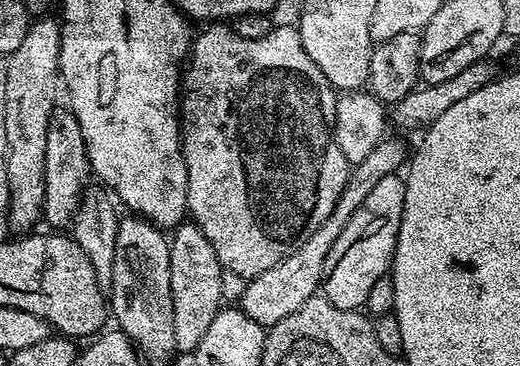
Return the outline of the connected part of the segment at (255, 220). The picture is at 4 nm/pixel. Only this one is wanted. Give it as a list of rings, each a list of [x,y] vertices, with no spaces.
[[[207,25],[203,32],[194,36],[189,47],[189,58],[181,75],[181,146],[183,160],[187,170],[187,210],[190,218],[209,237],[209,245],[213,245],[213,253],[217,253],[217,261],[224,272],[240,275],[243,281],[255,275],[265,273],[274,263],[287,259],[305,241],[309,241],[312,233],[317,233],[321,221],[333,213],[333,205],[341,197],[349,174],[349,164],[345,153],[337,146],[335,140],[335,101],[337,92],[331,83],[317,69],[317,61],[305,53],[305,45],[301,45],[301,37],[294,27],[276,27],[265,37],[257,40],[246,40],[238,36],[230,26]]]

